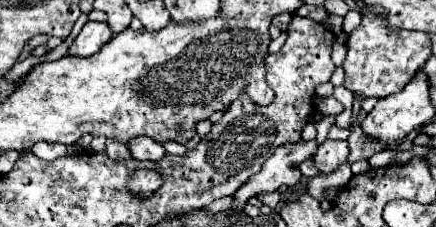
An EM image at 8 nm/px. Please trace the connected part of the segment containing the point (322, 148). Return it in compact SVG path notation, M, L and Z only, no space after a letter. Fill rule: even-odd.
M326 140L318 146L318 152L312 156L314 166L320 172L332 172L348 158L348 142L342 140Z

